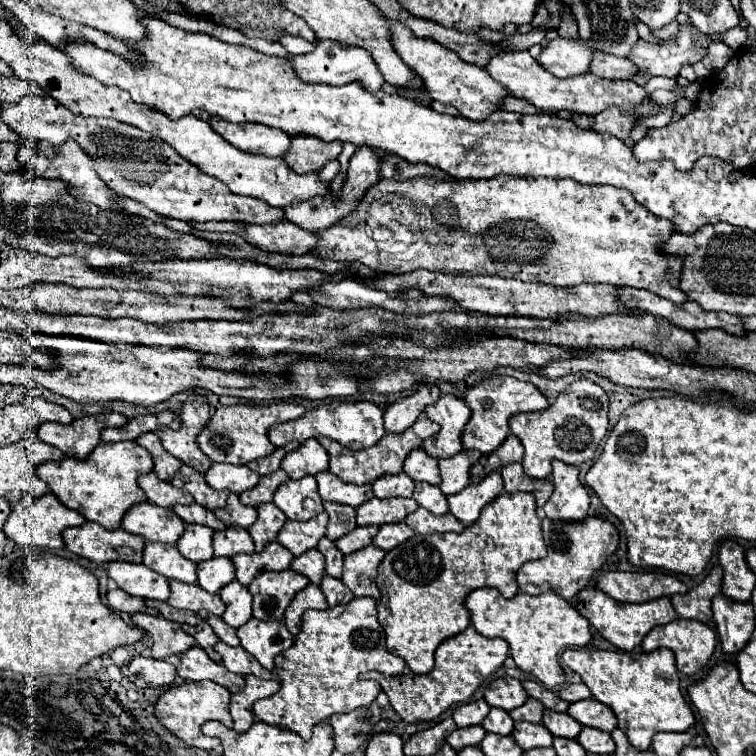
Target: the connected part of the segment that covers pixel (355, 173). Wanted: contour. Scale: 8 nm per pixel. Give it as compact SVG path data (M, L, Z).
M358 149L354 153L354 157L350 159L350 165L348 165L348 173L346 173L346 181L340 189L340 193L324 193L324 197L312 197L310 201L300 201L300 203L294 203L294 205L286 205L284 211L284 217L292 223L296 223L298 227L306 229L306 231L324 231L328 227L332 227L338 219L346 217L352 209L356 209L356 205L360 203L362 195L368 191L370 185L378 183L380 181L380 175L378 175L378 153L374 149Z

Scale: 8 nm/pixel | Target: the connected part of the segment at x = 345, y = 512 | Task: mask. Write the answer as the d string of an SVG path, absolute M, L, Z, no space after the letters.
M324 503L324 511L330 517L328 531L326 531L326 537L330 541L340 539L342 535L346 535L348 531L352 531L356 527L356 511L354 511L354 507L342 505L342 503Z

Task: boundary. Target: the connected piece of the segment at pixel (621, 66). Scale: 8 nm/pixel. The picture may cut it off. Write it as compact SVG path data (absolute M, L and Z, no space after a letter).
M594 51L588 71L596 77L606 77L606 79L628 79L628 77L634 77L634 73L636 73L632 61L614 57L614 55L602 53L602 51Z

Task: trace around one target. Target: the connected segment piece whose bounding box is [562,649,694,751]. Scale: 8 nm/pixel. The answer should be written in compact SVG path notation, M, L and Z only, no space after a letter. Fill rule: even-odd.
M566 649L562 661L582 677L594 699L608 705L634 749L646 751L650 741L660 731L686 731L694 723L694 713L680 693L674 653L670 649L656 649L650 653L620 653L620 651L584 651ZM660 673L668 673L670 681L662 681Z

